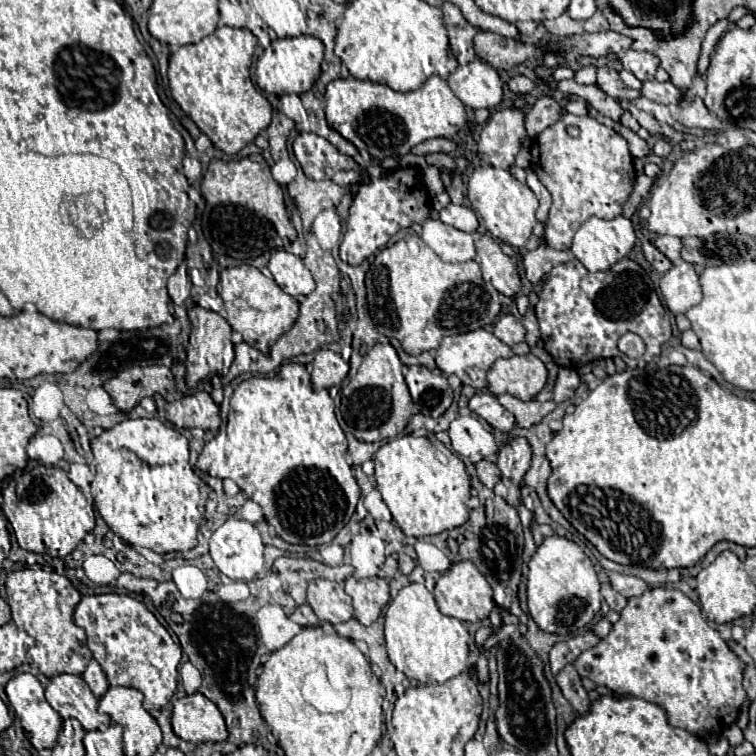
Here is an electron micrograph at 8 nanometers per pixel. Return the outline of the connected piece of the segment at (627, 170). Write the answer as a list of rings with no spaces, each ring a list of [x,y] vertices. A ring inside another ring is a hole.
[[[564,112],[556,124],[548,126],[536,140],[532,140],[530,168],[536,172],[536,176],[548,188],[548,192],[552,194],[552,200],[554,200],[552,208],[550,208],[548,222],[546,222],[546,244],[554,250],[568,250],[572,246],[574,232],[590,216],[610,220],[610,218],[616,218],[618,214],[622,214],[622,204],[628,200],[632,186],[634,186],[634,178],[636,178],[634,166],[632,166],[632,154],[628,150],[626,140],[620,134],[616,134],[614,130],[600,124],[596,118],[574,116],[568,112]],[[566,126],[578,126],[580,134],[576,138],[568,136]]]

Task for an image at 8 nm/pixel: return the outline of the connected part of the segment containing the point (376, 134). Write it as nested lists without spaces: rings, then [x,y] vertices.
[[[432,76],[426,84],[412,92],[396,92],[384,84],[346,78],[346,80],[332,80],[326,86],[326,120],[332,128],[336,128],[344,138],[348,138],[358,150],[368,150],[374,158],[386,156],[406,156],[412,146],[426,142],[430,138],[452,138],[458,134],[460,128],[466,126],[466,108],[458,102],[458,96],[450,90],[448,82],[440,76]]]

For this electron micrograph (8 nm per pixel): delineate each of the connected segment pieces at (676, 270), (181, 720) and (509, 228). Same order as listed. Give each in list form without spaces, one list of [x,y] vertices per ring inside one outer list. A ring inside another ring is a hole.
[[[688,262],[672,266],[662,276],[660,290],[672,314],[686,312],[688,308],[692,308],[694,304],[702,300],[702,288],[698,282],[698,274],[694,272],[694,266]]]
[[[204,694],[178,698],[172,712],[172,728],[176,736],[188,742],[224,742],[228,738],[224,718],[214,702]]]
[[[480,166],[472,172],[468,180],[468,200],[472,204],[472,210],[482,216],[484,226],[488,232],[502,242],[514,246],[514,248],[524,248],[532,228],[536,226],[536,210],[538,210],[538,198],[534,198],[534,192],[518,182],[508,170],[498,170],[494,166]]]

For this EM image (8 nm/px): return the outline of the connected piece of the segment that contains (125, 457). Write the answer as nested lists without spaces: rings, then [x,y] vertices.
[[[156,418],[122,420],[92,440],[96,478],[92,498],[106,526],[128,546],[144,546],[158,554],[188,552],[196,546],[196,534],[204,522],[210,486],[188,464],[188,438]]]

